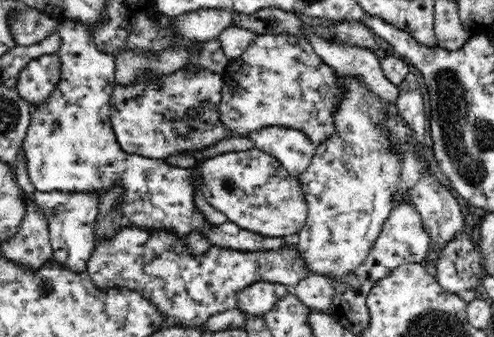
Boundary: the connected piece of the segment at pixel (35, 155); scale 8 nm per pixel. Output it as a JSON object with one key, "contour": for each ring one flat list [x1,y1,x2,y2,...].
{"contour":[[69,20,56,25,55,32,61,43,56,51,60,57,60,80,56,90,40,103,30,114,30,127,22,145,22,155,26,159,26,170,30,182,40,192,52,191,98,191,105,194,119,183,122,186,122,199,119,199,119,210,122,210,123,219,131,226,147,230,168,230,176,235,185,236,191,231,202,231,213,243,213,246,235,248,237,251,255,250,282,250,288,246,284,237,267,237,243,229,237,225,207,226,203,214,195,208,194,187,191,186,191,175,199,177,199,168,180,168,171,166,162,159,151,159,141,155,127,154,117,143,114,129,110,122,111,94,115,83,116,61,115,56,99,50,91,38,91,31,85,24,76,20]]}

